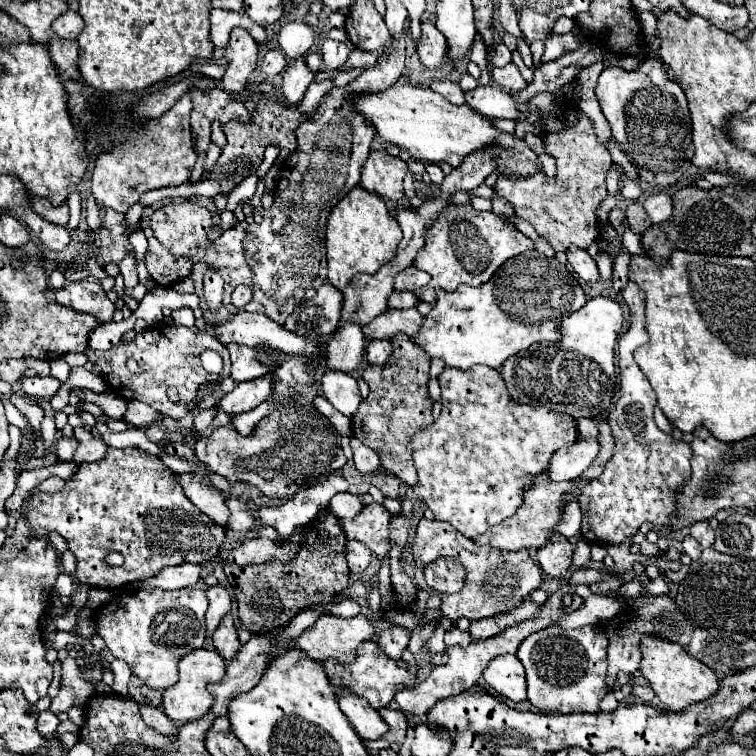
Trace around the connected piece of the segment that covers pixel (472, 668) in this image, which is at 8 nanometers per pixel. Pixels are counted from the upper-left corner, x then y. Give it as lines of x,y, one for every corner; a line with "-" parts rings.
557,591
557,593
549,595
543,605
539,605
539,613
537,613
535,619
525,619
525,621
521,621
517,625
511,625
503,633
499,633
495,637
471,641
465,649
461,645
447,647
449,661
445,665
439,665
437,669
433,669
431,675
421,685
417,685
419,689
405,689
405,691
397,691
395,693
395,703
399,705
399,711
405,713
405,715
419,715
421,717
439,699
445,699
445,697
451,697
451,695
459,695
459,693
471,689
481,679
481,673
483,673
487,661
491,661
497,655
505,655
505,653
515,655
519,645
523,643
523,639
527,639
529,635
533,635
533,633
537,633
537,631
541,631
541,629
545,629
549,625
555,625
561,617
565,617
565,603
563,603
563,595

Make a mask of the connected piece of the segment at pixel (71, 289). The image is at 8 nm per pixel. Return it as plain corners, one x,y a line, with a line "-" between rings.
75,281
67,283
57,291
57,303
73,307
77,311
93,313
101,317
101,321
111,321
115,313
115,305
107,299
107,293
97,281

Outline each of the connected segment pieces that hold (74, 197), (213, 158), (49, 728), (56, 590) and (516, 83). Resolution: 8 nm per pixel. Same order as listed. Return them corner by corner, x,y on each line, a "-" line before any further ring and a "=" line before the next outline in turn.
75,185
69,189
69,199
67,199
67,203
69,203
69,207
71,207
71,219
69,219
67,227
75,229
77,223
79,223
79,219
81,219
81,195
79,195
79,191
75,189
=
211,142
207,152
207,157
205,159
203,174
211,170
212,166
217,162
217,159
219,158
220,154
220,148
213,142
=
41,711
39,719
37,719
37,729
41,729
41,735
53,735
55,729
59,725
59,719
53,711
=
60,574
57,578
57,581
53,587
53,596
62,597
62,596
71,596
76,589
76,584
73,580
73,577
67,574
=
507,63
505,67
499,67
499,69
493,67
491,69
491,79
493,79
493,83
509,89
509,93
521,91
527,85
527,81
523,79
523,75
521,75
521,71
517,69
515,63

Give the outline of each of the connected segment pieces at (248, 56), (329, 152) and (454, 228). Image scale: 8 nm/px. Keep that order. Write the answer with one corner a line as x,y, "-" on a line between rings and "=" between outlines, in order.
233,29
229,45
225,47
227,71
221,79
221,87
227,93
241,93
247,85
249,73
257,67
257,43
245,29
=
393,41
393,49
393,57
379,57
377,67
365,71
345,89
333,87
321,99
315,115
297,127
297,149
293,153
293,161
281,169
281,179
275,189
275,201
271,209
263,209
261,223
248,225
245,221
238,222
235,227
223,231
223,235
215,243
207,243
207,247
201,249
191,247
191,243
187,241
207,241
207,233
213,227
211,211
207,207
185,201
165,205
151,215
151,229
157,241
165,245
173,253
173,257
188,257
193,261
191,279
199,297
203,297
203,275
209,267
219,271
219,275
225,279
223,305
217,313
211,313
203,299
199,303
208,325
221,325
229,317
233,317
235,307
231,303
231,293
241,283
249,285
255,293
261,293
259,297
253,297
245,309
265,313
281,325
303,297
305,300
313,298
317,293
315,289
325,283
327,215
333,205
359,183
361,165
369,157
369,145
375,135
373,127
365,125
365,121
361,121
361,117
357,117
353,109
349,109
347,97
351,97
353,93
381,91
399,79
405,69
405,41
=
447,205
425,233
425,247
417,253
413,265
431,275
429,285
415,291
419,301
433,303
435,287
455,291
459,285
479,287
489,281
491,275
509,257
515,257
527,249
533,249
533,241
517,231
513,225
505,225
491,211
475,211
471,205

